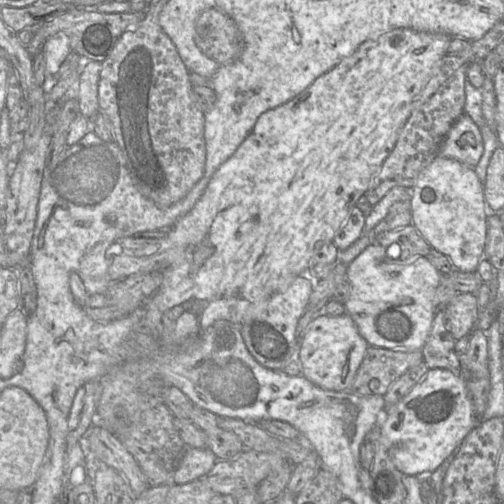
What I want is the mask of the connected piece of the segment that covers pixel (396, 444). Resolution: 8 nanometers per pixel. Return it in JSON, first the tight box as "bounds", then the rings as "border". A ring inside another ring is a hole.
{"bounds":[379,368,477,476],"border":[[[429,368],[405,397],[386,410],[379,425],[395,466],[410,476],[435,471],[454,455],[477,423],[467,378],[448,369]]]}

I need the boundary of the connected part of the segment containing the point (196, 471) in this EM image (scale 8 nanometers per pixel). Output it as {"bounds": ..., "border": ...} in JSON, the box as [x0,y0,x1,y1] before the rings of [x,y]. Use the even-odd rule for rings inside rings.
{"bounds":[172,446,217,484],"border":[[[187,446],[172,478],[173,484],[183,484],[199,479],[207,474],[217,457],[207,448]]]}

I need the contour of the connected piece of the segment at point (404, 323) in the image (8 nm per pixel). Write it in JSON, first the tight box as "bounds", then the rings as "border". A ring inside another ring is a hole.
{"bounds":[344,242,443,349],"border":[[[373,242],[348,264],[346,276],[351,292],[344,303],[345,313],[351,316],[359,333],[370,346],[389,349],[422,349],[436,314],[434,297],[443,276],[426,256],[407,264],[395,263],[387,258],[380,244]]]}

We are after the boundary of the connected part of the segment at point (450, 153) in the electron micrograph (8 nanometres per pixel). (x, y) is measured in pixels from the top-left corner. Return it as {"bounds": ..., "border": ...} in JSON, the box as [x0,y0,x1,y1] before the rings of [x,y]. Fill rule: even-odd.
{"bounds":[438,113,484,168],"border":[[[463,113],[443,140],[438,155],[474,168],[484,151],[481,131],[470,116]]]}

